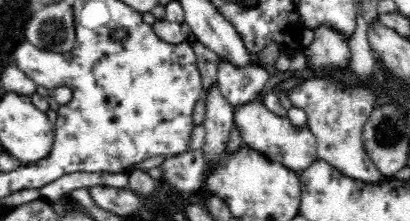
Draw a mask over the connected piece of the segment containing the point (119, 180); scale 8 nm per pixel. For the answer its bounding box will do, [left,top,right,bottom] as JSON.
[40,172,129,201]

